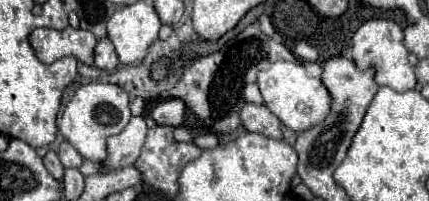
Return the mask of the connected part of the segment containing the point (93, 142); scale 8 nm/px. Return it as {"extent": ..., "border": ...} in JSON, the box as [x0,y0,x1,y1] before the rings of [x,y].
{"extent":[59,83,131,163],"border":[[[87,83],[75,91],[73,99],[65,107],[59,123],[59,131],[85,159],[99,163],[107,155],[105,151],[107,137],[119,135],[129,123],[129,119],[131,119],[129,95],[125,89],[111,83]]]}

